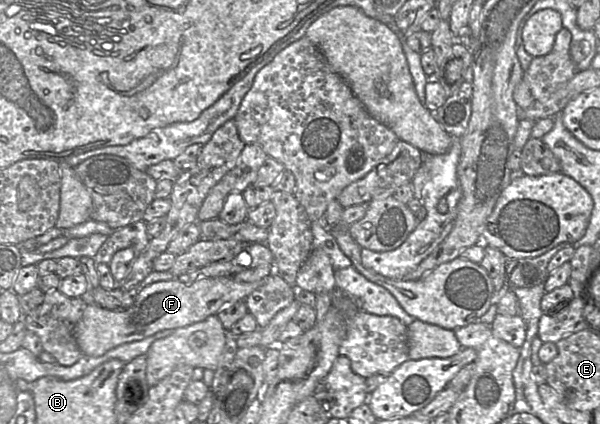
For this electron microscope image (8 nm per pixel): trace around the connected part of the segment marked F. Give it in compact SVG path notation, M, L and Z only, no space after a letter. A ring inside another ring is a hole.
M230 276L204 278L191 284L176 278L159 281L138 291L133 305L123 311L112 311L95 304L87 304L81 319L76 323L73 335L83 356L99 357L122 344L140 341L162 330L175 330L217 315L225 307L244 301L262 280L238 282Z

